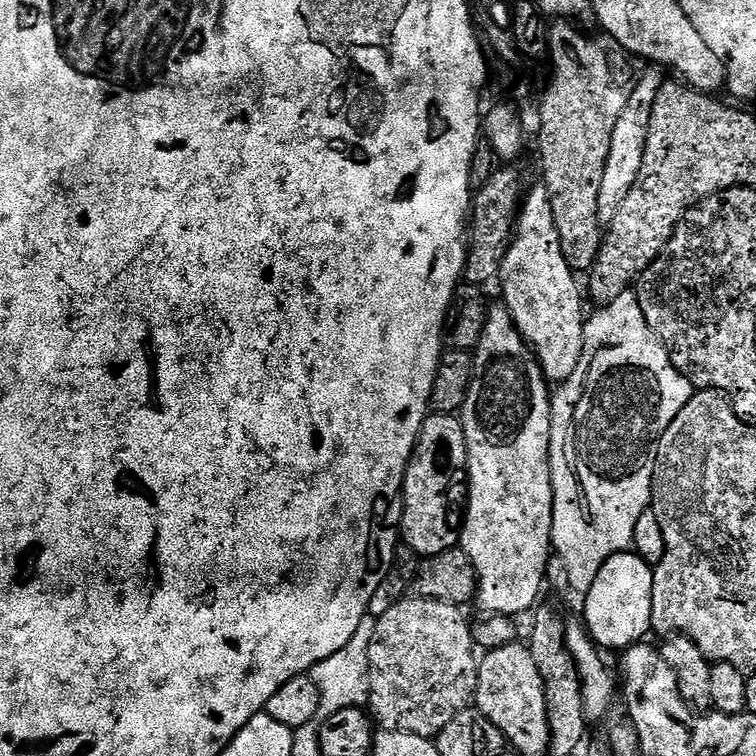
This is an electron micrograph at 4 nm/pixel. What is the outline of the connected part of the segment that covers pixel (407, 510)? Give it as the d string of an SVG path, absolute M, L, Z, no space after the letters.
M432 414L424 421L420 431L420 440L416 443L412 460L409 462L404 475L404 490L402 493L402 504L404 500L404 536L408 539L409 546L420 555L420 558L437 556L446 550L457 547L460 543L462 520L459 515L456 517L452 513L452 496L448 493L452 484L448 481L448 456L444 452L463 453L465 448L464 425L455 415Z

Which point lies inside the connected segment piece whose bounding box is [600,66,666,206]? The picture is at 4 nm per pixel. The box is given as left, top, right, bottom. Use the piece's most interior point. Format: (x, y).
(628, 147)

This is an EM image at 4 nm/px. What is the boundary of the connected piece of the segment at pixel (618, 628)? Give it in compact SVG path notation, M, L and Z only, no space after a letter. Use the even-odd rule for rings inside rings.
M635 551L619 552L611 556L598 570L594 586L583 597L583 621L596 642L606 650L620 648L627 650L633 644L641 643L647 632L653 631L654 610L654 568L649 561Z

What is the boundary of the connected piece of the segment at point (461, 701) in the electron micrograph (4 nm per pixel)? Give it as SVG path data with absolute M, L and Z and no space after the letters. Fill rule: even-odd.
M413 595L411 598L400 600L386 614L382 614L376 620L376 633L370 646L370 670L372 671L372 694L370 697L370 712L374 717L375 723L383 730L402 730L410 734L435 738L440 732L450 726L452 719L460 712L465 711L476 699L476 689L480 687L480 660L478 645L474 635L473 621L468 621L468 616L464 613L465 609L459 604L451 604L445 600L431 600L425 596Z

